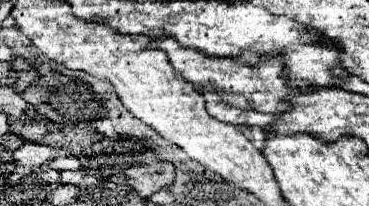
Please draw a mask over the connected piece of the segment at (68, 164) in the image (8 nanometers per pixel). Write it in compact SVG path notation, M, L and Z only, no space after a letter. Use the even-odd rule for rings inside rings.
M65 155L62 157L58 156L55 159L53 159L48 164L48 167L59 171L63 170L76 171L81 168L81 164L77 157L73 155Z

